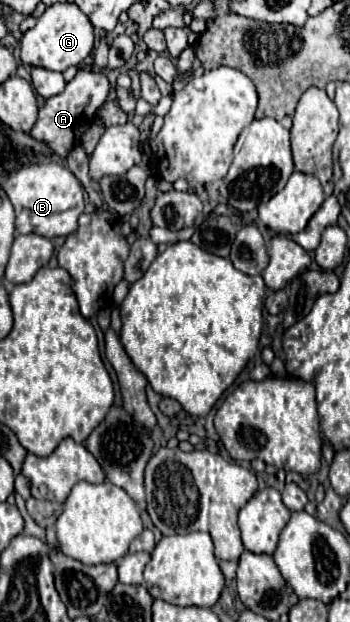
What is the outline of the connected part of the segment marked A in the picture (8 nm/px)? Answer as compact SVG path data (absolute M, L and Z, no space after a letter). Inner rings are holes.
M79 69L75 79L67 83L67 87L65 87L65 91L61 95L55 95L55 97L47 99L39 107L39 117L37 117L37 121L35 121L29 135L35 137L37 141L47 143L55 155L65 159L71 153L71 149L81 143L83 133L93 123L97 111L103 107L109 93L111 93L111 83L109 83L105 73Z

